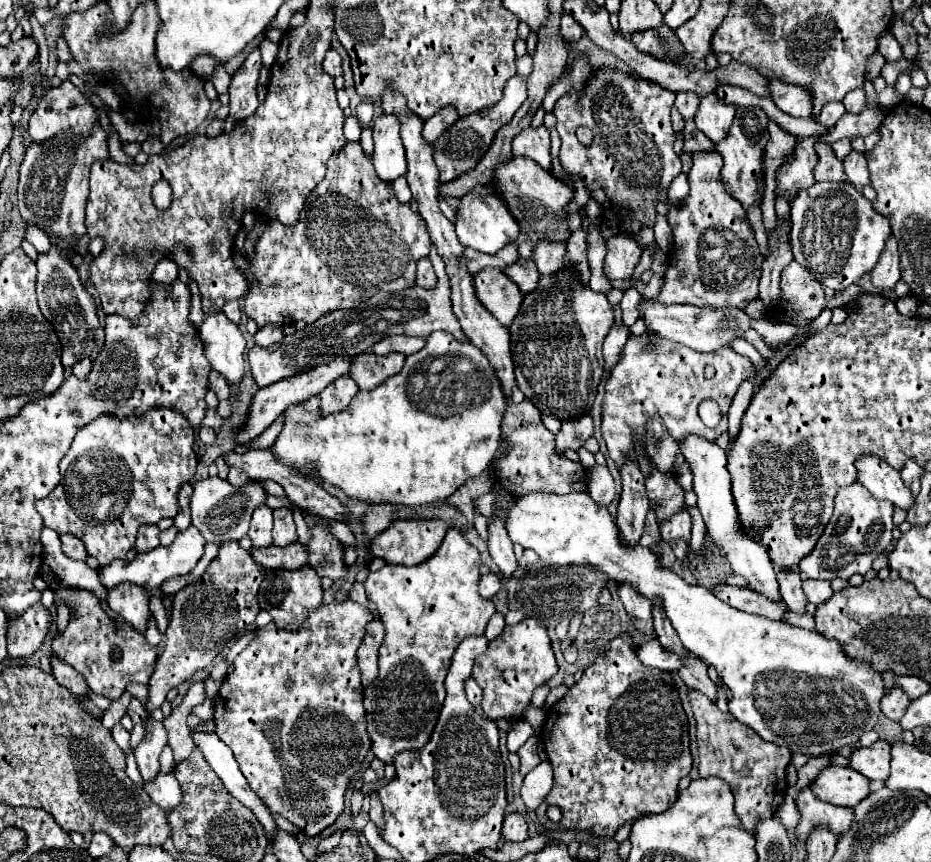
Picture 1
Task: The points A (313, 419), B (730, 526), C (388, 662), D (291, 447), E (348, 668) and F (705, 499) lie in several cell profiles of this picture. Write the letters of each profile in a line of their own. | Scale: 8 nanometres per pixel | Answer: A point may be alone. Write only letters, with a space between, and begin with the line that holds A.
A D
B F
C
E

